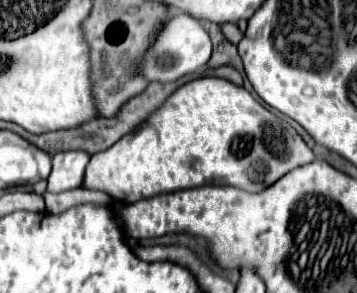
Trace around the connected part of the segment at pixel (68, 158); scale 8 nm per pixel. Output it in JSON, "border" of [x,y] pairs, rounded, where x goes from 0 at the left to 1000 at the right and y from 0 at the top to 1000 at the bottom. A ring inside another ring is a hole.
{"border":[[[193,512],[154,526],[132,648],[182,655],[232,635],[232,594],[244,553],[249,553],[249,526],[238,526],[232,512]]]}

